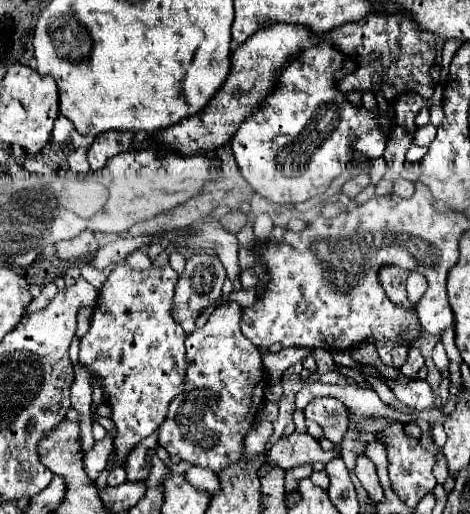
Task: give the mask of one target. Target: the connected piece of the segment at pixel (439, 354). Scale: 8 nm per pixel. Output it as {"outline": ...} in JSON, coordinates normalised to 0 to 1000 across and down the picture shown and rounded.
{"outline":[[[936,667],[923,675],[923,695],[919,698],[923,698],[928,714],[936,718],[936,726],[953,722],[953,695],[949,695],[949,683],[945,683],[945,675]]]}

